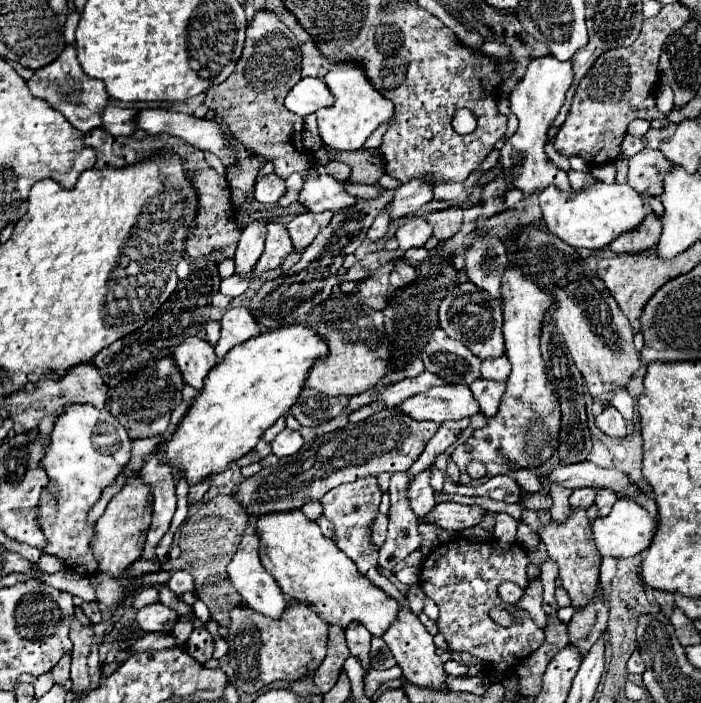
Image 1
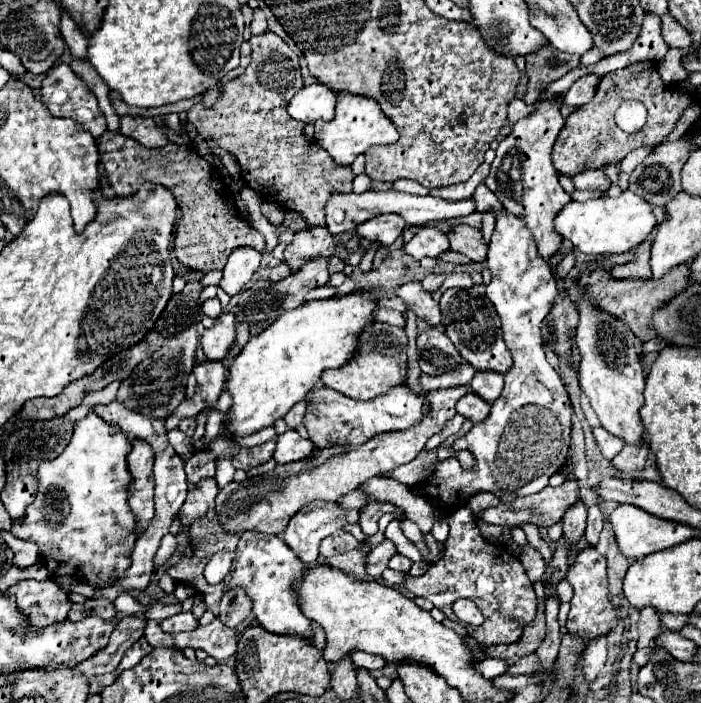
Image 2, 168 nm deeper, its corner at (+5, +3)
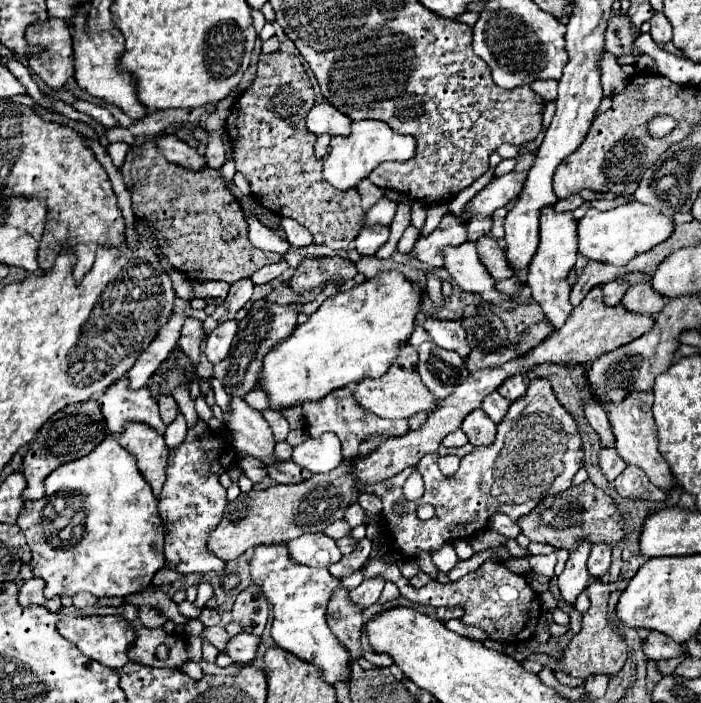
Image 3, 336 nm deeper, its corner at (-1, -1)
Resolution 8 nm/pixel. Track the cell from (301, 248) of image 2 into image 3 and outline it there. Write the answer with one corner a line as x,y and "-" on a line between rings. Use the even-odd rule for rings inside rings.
340,256
306,260
296,268
290,286
298,296
302,296
304,292
310,292
314,288
326,288
330,282
340,286
352,280
354,276
356,276
356,266

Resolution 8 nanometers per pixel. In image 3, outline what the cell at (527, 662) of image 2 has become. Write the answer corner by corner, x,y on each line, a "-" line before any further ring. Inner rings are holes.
594,580
588,588
586,588
588,596
590,596
590,610
584,614
582,618
582,628
580,632
572,638
572,642
568,644
568,648
564,650
564,656
560,660
554,660
548,654
534,654
532,660
544,664
550,670
562,670
568,672
570,676
582,678
586,680
588,676
596,676
596,674
604,674
604,676
614,676
618,674
624,664
626,664
626,644
622,640
622,636
618,636
612,630
612,624
608,622
608,596
610,596
610,584
604,584
600,580

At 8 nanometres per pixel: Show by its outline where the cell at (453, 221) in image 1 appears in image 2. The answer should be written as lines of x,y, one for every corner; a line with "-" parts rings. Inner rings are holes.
458,224
446,236
448,236
448,242
450,242
450,250
460,252
460,254
468,256
470,260
484,260
486,258
488,246
482,240
480,230
470,228
466,224

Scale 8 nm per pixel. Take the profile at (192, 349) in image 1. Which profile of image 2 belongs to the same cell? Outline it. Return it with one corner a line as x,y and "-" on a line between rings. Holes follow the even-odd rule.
222,360
196,362
192,368
192,374
196,376
196,382
198,382
196,394
192,398
185,398
179,405
180,408
166,420
168,430
176,428
182,418
196,416
200,410
214,406
218,396
222,394
224,378
226,378
226,366

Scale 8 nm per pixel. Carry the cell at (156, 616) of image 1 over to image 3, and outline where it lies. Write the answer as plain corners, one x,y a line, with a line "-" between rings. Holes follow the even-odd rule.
212,626
212,628
204,628
202,638
208,638
220,652
224,652
226,644
230,642
230,634
222,628
222,626

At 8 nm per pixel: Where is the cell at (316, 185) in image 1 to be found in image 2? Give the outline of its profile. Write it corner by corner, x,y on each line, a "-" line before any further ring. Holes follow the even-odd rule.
362,192
362,194
332,194
328,198
326,204
326,224
330,228
332,234
340,234
340,232
348,232
354,230
358,224
384,214
384,212
396,212
402,218
406,218
408,224
426,224
430,220
446,220
446,218
456,218
456,216
466,216
470,212
474,212
476,206
474,202
468,200
460,200
460,202
448,202
442,198
432,198
432,196
412,196
412,194
402,194
402,192

